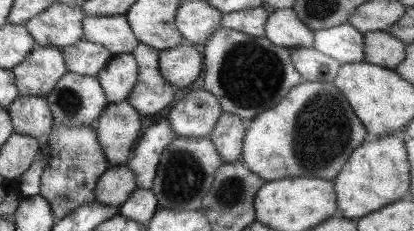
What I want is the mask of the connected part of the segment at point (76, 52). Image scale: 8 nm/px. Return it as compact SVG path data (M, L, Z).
M87 40L78 41L60 50L63 55L63 65L68 73L92 78L96 78L99 70L102 70L112 58L103 46L95 45Z

